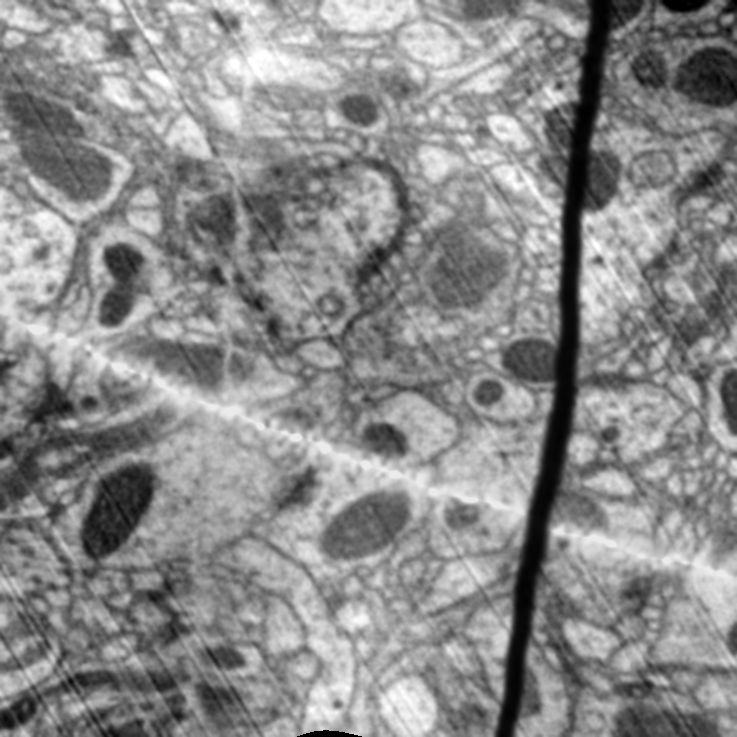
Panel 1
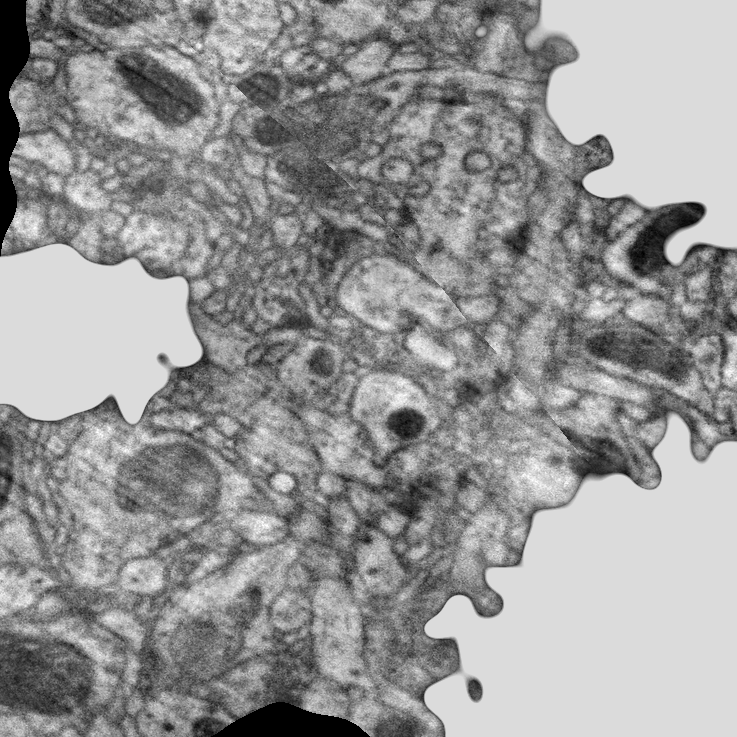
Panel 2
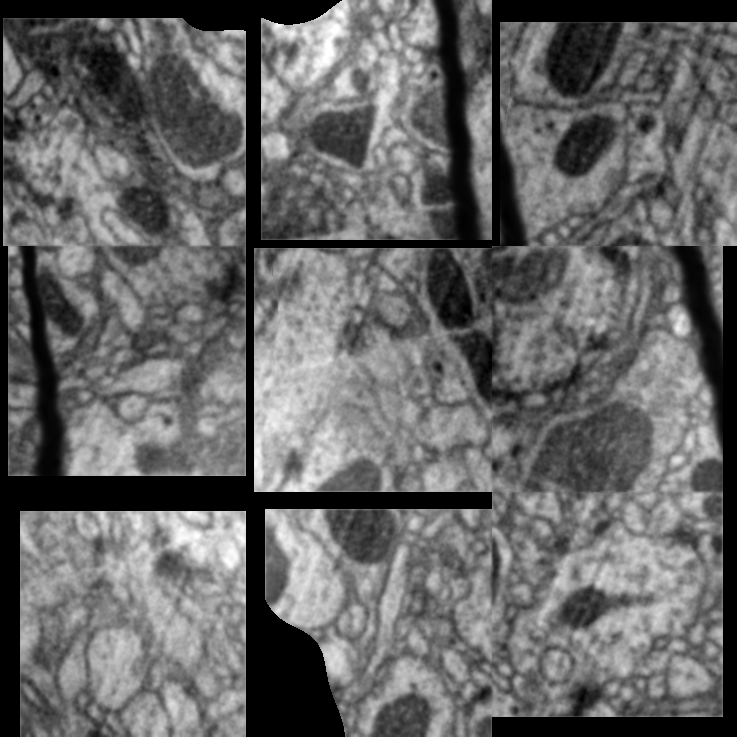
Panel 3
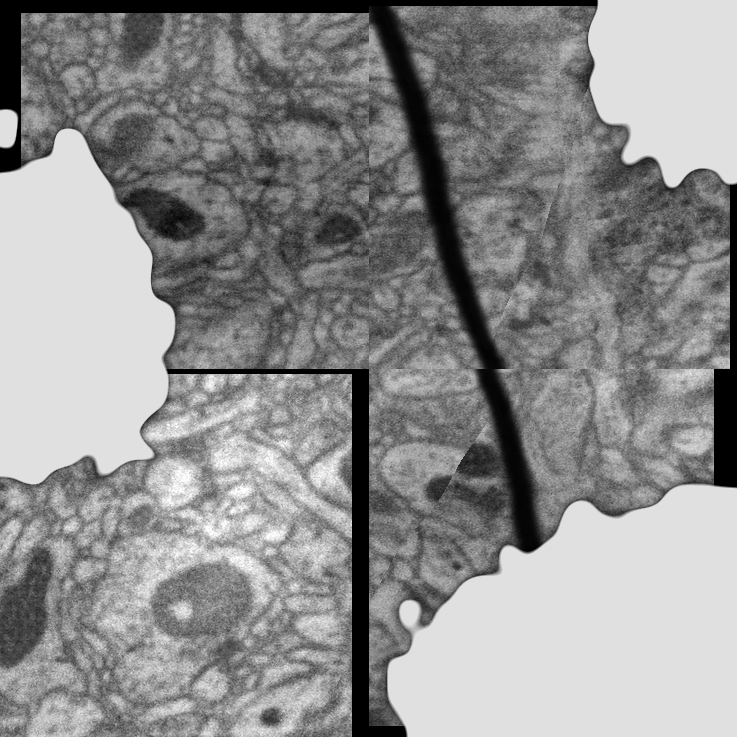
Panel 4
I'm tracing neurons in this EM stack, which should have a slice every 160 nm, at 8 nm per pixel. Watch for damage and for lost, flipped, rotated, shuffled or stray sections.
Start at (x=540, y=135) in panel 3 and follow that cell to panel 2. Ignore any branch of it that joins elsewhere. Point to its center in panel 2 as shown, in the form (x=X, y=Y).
(x=271, y=439)

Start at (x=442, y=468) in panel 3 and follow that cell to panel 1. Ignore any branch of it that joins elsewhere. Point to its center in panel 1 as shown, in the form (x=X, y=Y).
(x=352, y=616)

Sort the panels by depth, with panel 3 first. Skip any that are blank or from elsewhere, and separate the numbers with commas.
3, 1, 2, 4

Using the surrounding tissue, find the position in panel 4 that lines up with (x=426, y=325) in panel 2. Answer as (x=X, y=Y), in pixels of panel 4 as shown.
(x=453, y=390)

